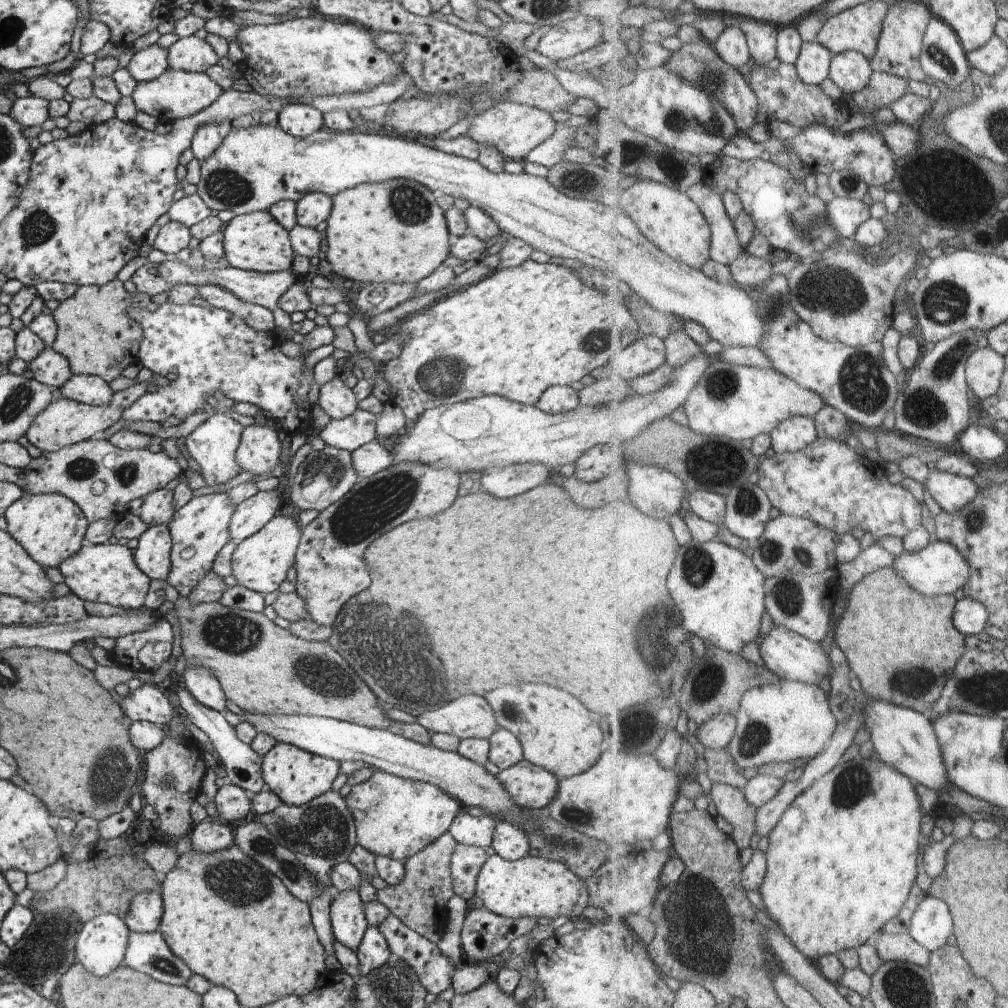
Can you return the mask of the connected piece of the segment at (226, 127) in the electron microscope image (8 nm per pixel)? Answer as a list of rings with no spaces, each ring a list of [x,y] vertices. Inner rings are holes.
[[[230,121],[210,122],[200,125],[191,140],[193,156],[200,162],[211,155],[233,126]]]

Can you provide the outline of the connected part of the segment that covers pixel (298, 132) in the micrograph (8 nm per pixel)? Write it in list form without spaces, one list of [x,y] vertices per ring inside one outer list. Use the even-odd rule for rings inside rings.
[[[286,103],[278,113],[278,125],[284,132],[304,138],[324,125],[320,109],[304,103]]]

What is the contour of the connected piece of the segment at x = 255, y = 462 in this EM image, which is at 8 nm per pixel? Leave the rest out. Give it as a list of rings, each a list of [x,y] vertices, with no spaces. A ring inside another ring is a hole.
[[[267,425],[244,427],[236,451],[236,462],[254,476],[269,478],[280,460],[282,435]]]

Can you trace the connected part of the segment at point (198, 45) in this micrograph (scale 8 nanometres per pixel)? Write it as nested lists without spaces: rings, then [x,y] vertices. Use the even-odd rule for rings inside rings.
[[[195,34],[179,38],[167,49],[167,55],[170,69],[188,72],[206,73],[219,60],[212,46]]]

